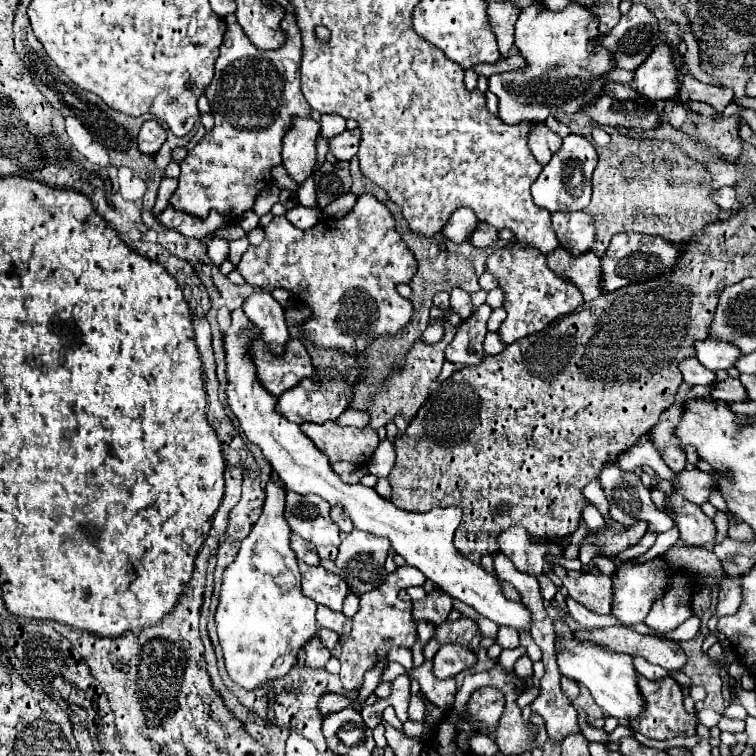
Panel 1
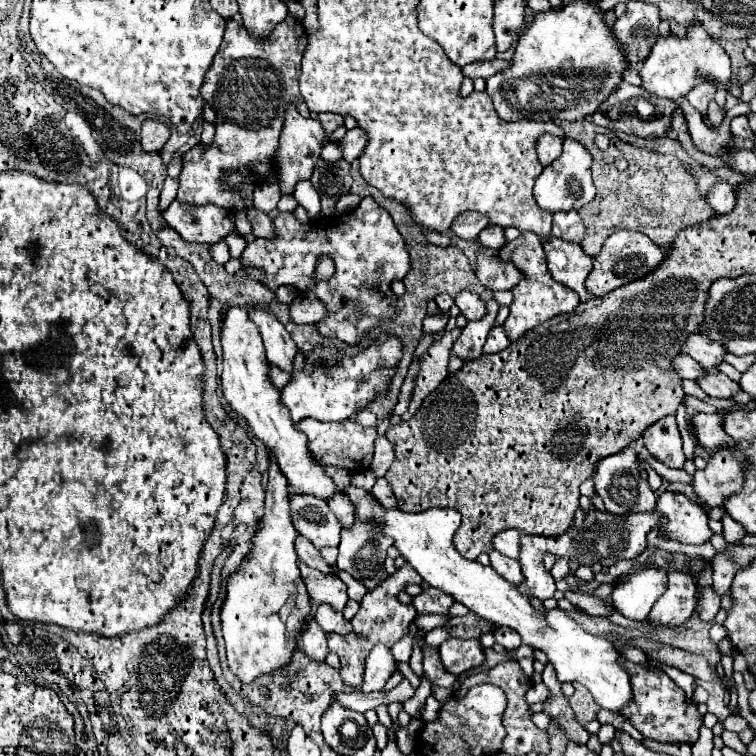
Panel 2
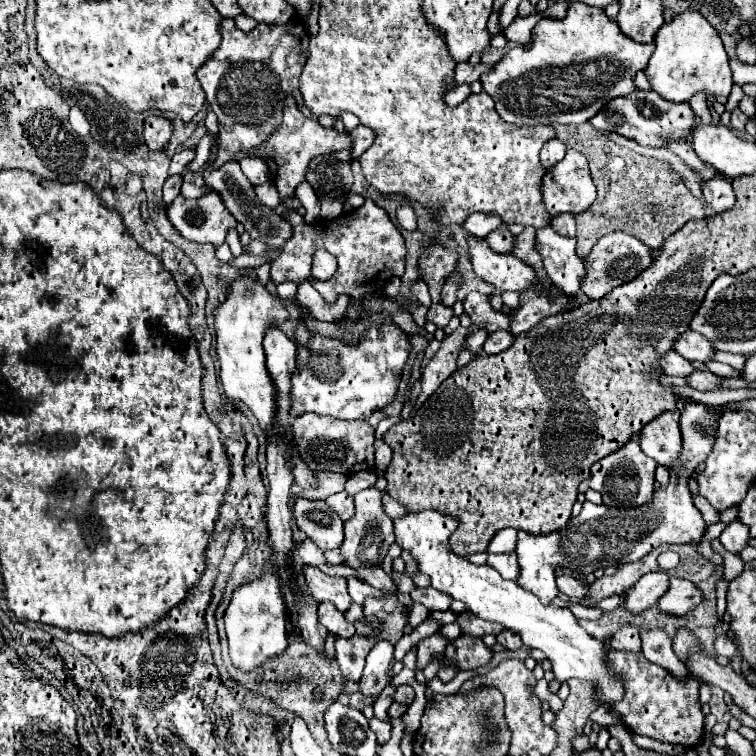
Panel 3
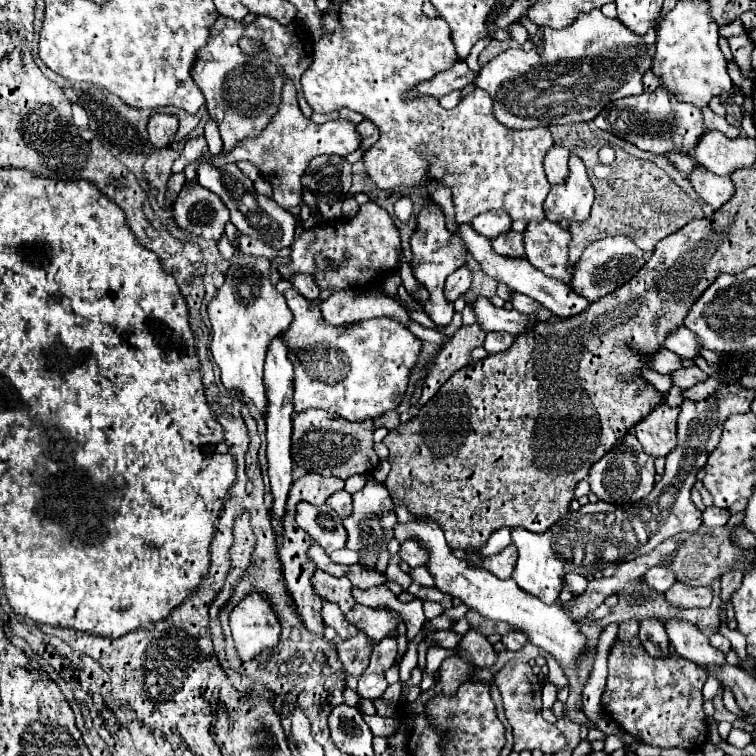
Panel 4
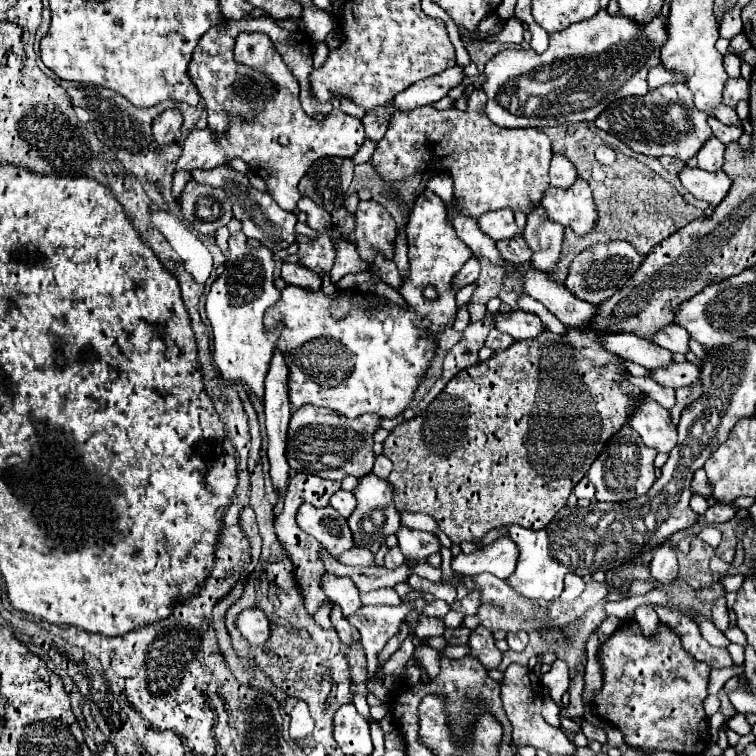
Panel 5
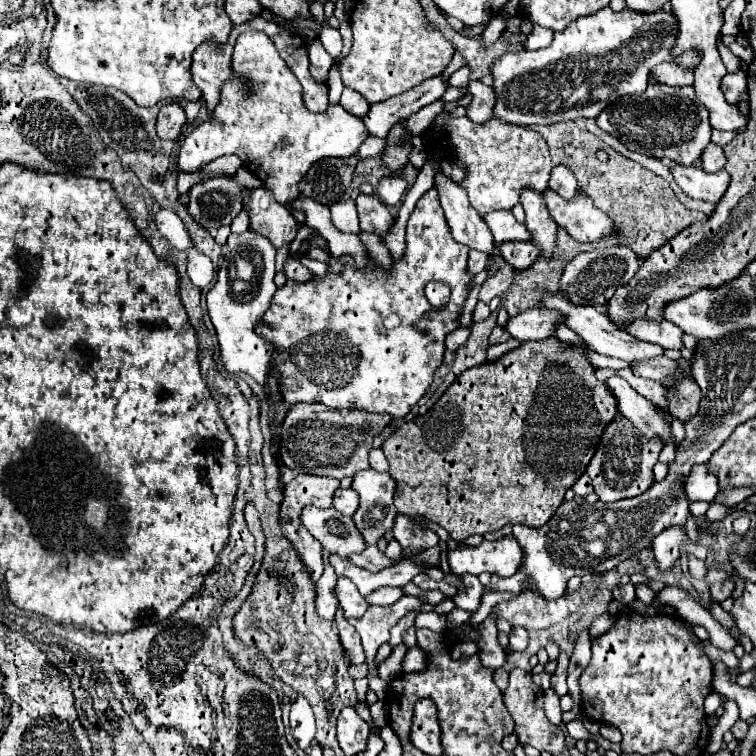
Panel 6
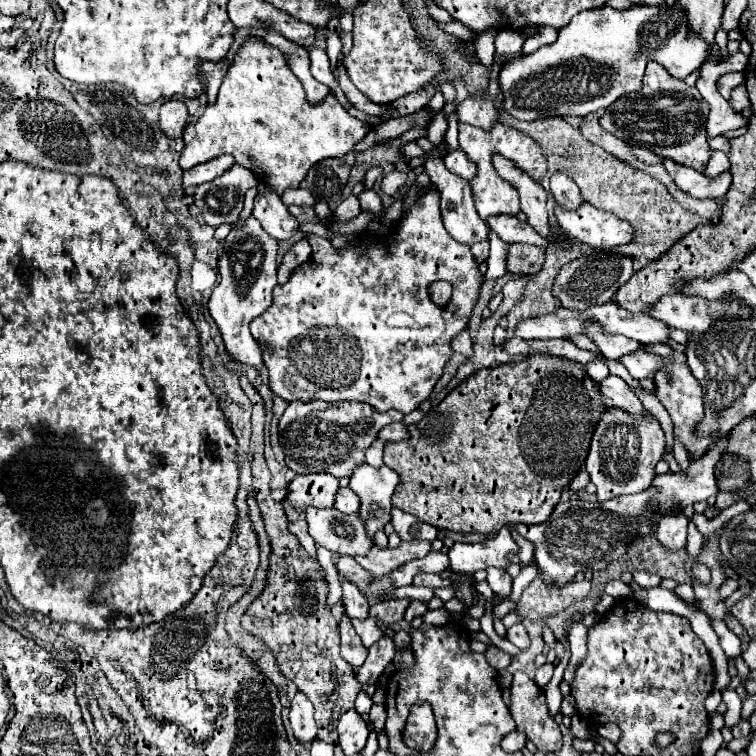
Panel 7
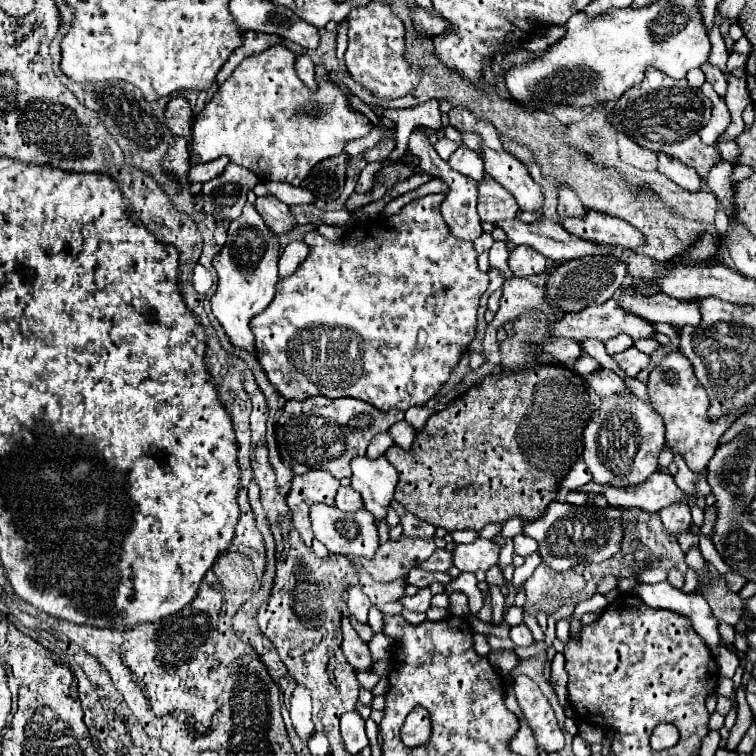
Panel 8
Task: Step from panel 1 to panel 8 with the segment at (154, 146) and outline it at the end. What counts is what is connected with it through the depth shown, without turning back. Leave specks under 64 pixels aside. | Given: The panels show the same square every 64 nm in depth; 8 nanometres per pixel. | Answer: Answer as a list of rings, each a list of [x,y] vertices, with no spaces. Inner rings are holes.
[[[172,98],[166,106],[166,128],[174,136],[190,136],[192,130],[192,108],[184,98]]]

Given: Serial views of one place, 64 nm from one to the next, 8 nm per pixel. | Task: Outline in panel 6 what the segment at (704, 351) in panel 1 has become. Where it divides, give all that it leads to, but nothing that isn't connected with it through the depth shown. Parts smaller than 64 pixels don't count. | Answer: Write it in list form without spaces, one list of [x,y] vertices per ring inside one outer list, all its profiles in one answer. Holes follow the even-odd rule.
[[[636,320],[624,328],[638,340],[646,340],[652,344],[658,344],[662,348],[670,350],[682,350],[682,336],[684,332],[676,328],[676,324],[662,320],[662,322],[648,322],[648,320]]]

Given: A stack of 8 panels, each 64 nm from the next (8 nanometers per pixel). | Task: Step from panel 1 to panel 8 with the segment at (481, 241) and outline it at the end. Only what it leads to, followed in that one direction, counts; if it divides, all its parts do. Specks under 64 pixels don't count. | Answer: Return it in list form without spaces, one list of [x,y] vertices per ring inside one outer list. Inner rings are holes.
[[[516,246],[510,252],[508,264],[510,264],[510,270],[514,272],[514,276],[532,276],[532,274],[544,272],[544,268],[546,268],[544,260],[548,260],[548,258],[540,256],[540,252],[532,252],[532,248]]]

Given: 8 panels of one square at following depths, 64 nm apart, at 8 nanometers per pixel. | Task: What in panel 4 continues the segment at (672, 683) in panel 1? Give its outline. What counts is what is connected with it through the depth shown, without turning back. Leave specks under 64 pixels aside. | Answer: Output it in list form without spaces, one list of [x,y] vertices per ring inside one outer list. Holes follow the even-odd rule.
[[[640,640],[630,644],[616,642],[608,658],[608,684],[602,694],[602,708],[624,732],[650,746],[702,750],[708,740],[708,724],[702,712],[702,686],[708,678],[704,668],[674,652],[666,660],[654,660],[644,652]],[[636,662],[644,664],[636,668]]]

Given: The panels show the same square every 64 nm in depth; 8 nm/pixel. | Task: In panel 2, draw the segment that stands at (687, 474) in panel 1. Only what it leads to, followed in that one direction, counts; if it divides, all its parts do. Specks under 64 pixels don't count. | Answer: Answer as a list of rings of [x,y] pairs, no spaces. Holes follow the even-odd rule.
[[[722,450],[710,456],[704,470],[694,472],[692,488],[700,502],[706,502],[710,506],[722,506],[730,494],[740,492],[742,482],[742,456],[738,452]]]

